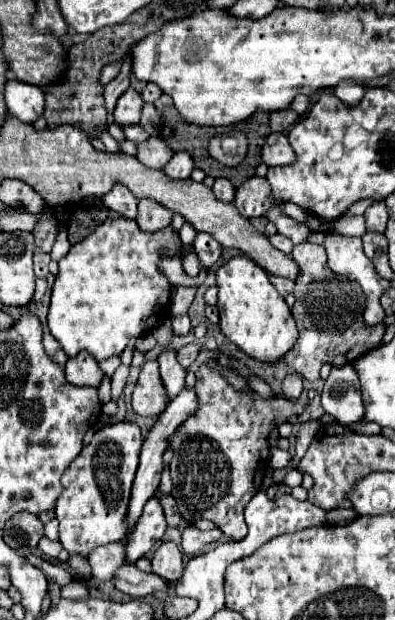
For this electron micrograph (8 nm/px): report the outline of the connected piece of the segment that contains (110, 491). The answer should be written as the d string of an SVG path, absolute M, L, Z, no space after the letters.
M132 421L106 425L94 433L92 441L82 447L80 455L62 473L62 493L54 511L60 523L60 543L70 555L88 557L92 549L126 537L128 501L142 441L142 431Z

